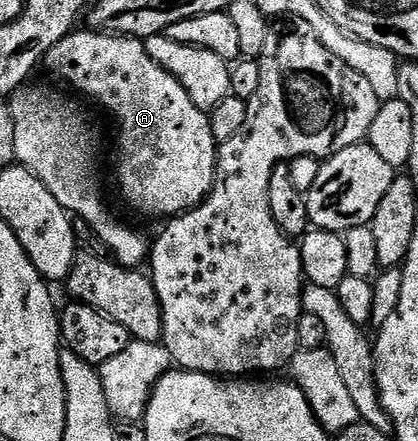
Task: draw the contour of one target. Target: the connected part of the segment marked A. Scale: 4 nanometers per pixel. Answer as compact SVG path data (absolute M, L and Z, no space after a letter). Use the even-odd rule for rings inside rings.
M75 30L56 42L56 46L48 50L44 68L71 84L76 91L83 92L88 99L95 100L118 123L118 184L122 187L123 198L146 216L173 218L196 207L212 190L218 169L219 141L212 134L209 115L188 98L188 90L184 90L168 70L152 62L141 39L85 31Z

